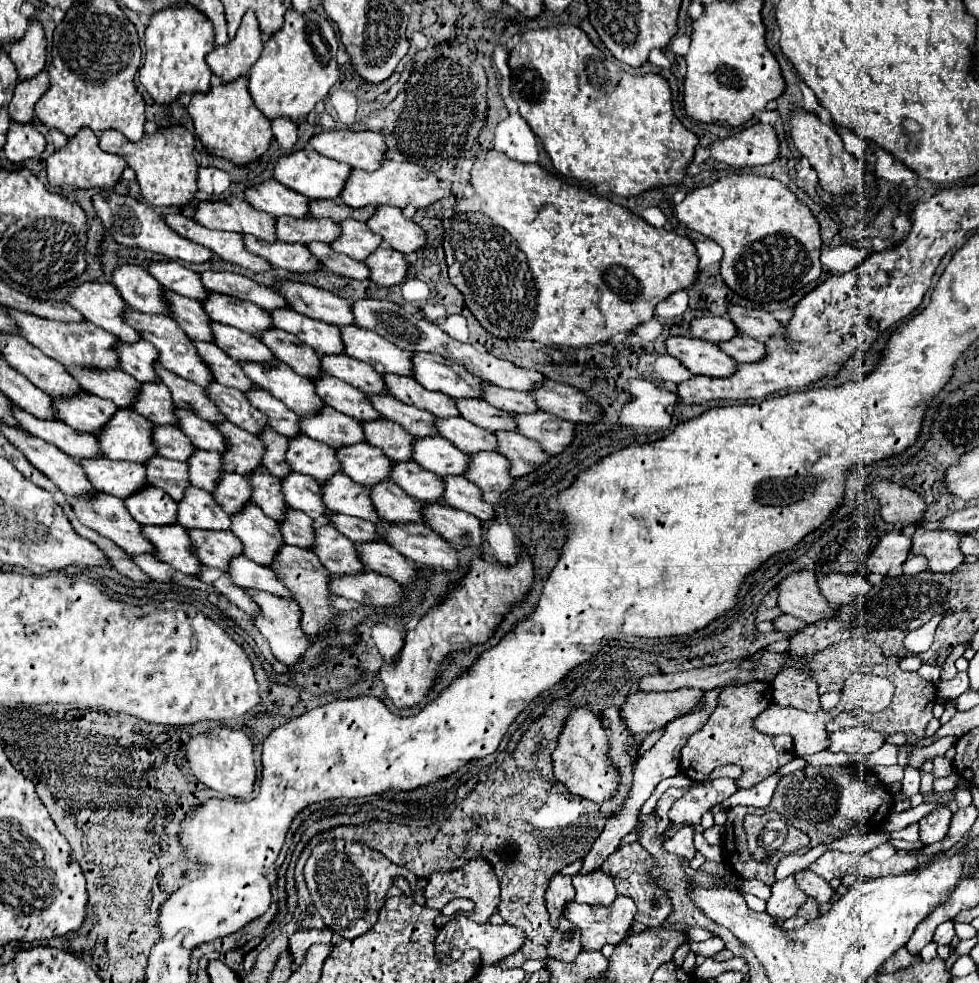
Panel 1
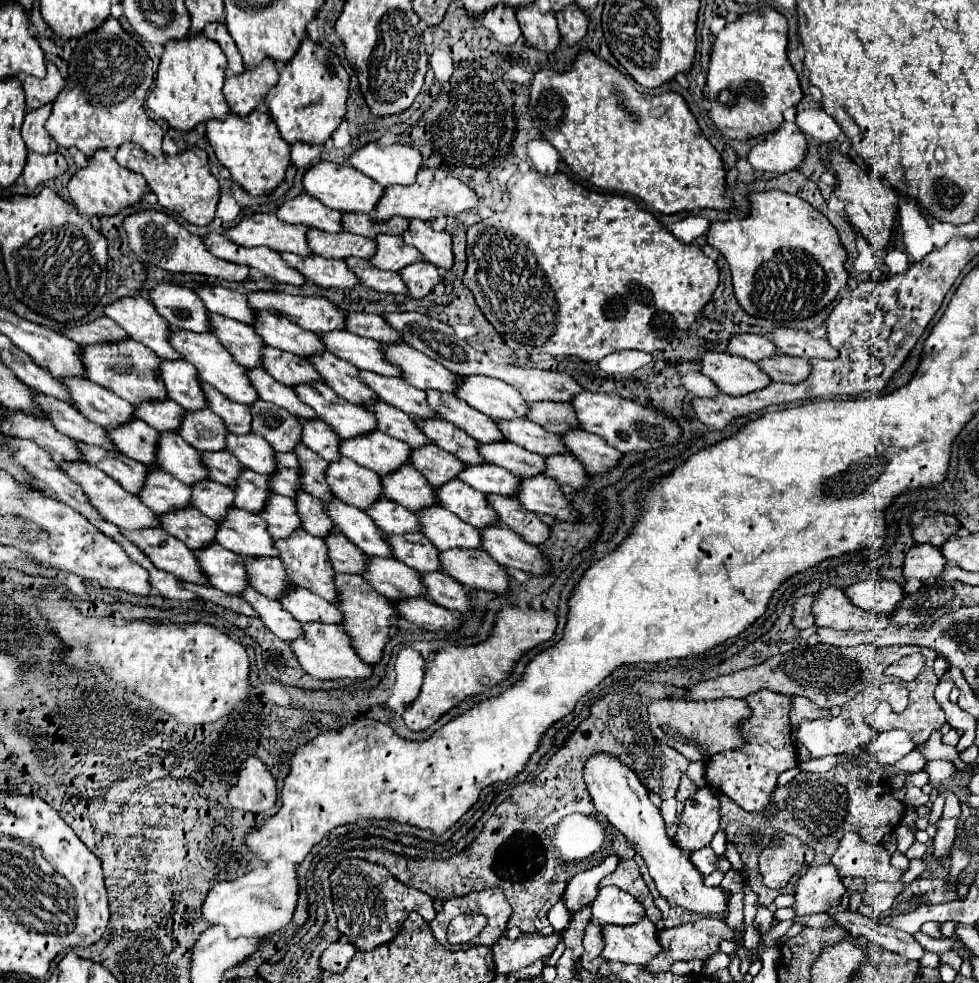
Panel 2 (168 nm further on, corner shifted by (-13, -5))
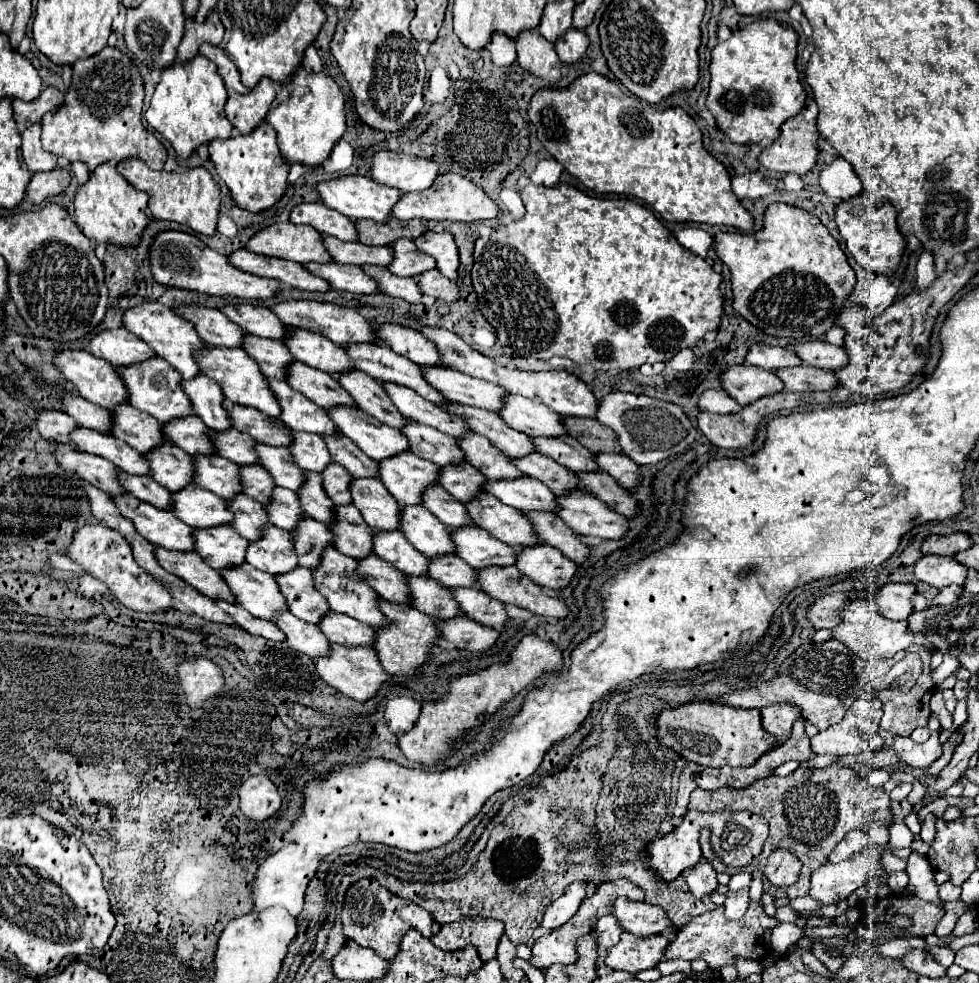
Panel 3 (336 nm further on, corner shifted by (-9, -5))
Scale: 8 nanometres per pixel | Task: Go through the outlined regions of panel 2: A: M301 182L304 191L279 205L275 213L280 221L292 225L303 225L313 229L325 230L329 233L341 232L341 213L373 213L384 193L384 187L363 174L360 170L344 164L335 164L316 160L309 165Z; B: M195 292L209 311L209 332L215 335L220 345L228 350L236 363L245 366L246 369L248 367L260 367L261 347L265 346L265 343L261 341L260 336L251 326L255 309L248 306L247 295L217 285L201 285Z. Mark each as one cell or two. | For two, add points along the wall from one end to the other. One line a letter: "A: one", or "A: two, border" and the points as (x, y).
A: two, border (304, 191), (322, 202), (340, 213)
B: two, border (209, 313), (220, 313), (250, 325)

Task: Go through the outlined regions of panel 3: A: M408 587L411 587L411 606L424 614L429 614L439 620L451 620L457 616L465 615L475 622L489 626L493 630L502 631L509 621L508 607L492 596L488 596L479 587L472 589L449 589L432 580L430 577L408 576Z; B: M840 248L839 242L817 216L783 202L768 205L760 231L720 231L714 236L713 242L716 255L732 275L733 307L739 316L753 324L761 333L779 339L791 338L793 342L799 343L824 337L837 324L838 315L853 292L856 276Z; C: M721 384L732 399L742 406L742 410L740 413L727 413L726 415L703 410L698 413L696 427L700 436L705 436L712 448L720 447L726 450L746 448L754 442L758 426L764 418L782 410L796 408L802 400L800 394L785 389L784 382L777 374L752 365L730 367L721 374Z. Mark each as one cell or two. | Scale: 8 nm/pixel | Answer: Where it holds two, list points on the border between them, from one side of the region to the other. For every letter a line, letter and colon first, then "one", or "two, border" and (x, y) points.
A: two, border (452, 589), (451, 593), (464, 614)
B: one
C: two, border (784, 389), (769, 396), (760, 397), (751, 404), (742, 407)

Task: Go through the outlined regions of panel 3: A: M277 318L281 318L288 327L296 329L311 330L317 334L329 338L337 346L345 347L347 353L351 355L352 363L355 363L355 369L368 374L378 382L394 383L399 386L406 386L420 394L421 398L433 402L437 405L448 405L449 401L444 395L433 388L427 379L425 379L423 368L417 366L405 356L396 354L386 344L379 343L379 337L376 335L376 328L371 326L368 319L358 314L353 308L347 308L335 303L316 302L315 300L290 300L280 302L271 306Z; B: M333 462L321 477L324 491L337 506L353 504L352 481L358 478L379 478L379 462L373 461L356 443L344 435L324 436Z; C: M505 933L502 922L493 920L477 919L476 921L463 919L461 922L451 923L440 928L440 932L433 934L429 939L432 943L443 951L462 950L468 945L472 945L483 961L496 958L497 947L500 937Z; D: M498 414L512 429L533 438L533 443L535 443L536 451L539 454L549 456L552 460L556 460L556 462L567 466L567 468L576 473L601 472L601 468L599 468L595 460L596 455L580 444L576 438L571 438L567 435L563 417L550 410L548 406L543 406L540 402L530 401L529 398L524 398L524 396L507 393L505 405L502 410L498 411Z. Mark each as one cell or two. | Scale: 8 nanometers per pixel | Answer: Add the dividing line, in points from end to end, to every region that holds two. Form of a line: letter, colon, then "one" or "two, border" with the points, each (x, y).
A: two, border (377, 342), (373, 344), (361, 342), (344, 346)
B: two, border (333, 462), (337, 461), (355, 478)
C: one
D: two, border (566, 435), (558, 437), (540, 436), (533, 439)

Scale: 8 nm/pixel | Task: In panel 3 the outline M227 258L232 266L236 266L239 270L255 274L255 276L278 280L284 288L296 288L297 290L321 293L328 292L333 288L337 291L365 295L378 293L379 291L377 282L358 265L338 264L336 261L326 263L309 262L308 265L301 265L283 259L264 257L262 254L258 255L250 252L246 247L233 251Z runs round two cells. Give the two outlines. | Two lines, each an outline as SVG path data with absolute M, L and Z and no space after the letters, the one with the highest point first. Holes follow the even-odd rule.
M246 247L233 251L227 258L239 270L278 280L284 288L321 293L331 290L328 281L311 274L305 265L296 262L264 257L250 252Z
M333 261L326 263L309 262L305 267L311 274L324 278L330 283L330 287L337 291L365 295L379 291L377 282L358 265L338 264L338 262Z

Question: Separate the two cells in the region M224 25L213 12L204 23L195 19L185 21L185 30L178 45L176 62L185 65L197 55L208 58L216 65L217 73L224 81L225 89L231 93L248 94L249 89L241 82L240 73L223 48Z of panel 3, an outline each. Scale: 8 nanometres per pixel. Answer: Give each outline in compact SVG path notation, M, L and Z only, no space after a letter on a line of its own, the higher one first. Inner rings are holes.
M216 12L208 15L204 23L195 19L186 20L184 35L177 49L176 62L185 65L196 59L200 45L223 45L224 34L224 25Z
M200 45L199 55L203 58L208 58L208 61L216 65L217 73L221 76L221 81L224 81L225 89L228 92L248 94L249 89L242 84L240 73L238 73L236 65L234 65L228 53L225 53L223 45Z

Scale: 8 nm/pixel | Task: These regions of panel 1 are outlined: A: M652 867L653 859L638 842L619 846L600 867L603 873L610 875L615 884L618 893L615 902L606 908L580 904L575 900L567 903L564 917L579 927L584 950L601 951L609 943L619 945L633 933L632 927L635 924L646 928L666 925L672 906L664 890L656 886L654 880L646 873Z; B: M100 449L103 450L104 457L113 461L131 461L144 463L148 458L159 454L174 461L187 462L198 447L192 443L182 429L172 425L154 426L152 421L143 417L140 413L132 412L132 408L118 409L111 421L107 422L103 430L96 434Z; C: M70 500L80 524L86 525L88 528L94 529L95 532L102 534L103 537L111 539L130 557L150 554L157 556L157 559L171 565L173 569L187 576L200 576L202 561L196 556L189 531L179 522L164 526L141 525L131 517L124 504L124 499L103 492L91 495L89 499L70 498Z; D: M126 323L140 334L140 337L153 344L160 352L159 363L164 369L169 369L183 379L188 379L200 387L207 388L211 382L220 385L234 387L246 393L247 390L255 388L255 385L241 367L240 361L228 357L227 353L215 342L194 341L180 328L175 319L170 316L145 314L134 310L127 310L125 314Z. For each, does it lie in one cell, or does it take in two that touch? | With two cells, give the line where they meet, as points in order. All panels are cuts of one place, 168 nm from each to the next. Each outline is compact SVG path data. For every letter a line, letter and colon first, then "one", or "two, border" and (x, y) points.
A: two, border (618, 896), (620, 894), (628, 896), (634, 902), (636, 906), (635, 923)
B: two, border (153, 425), (151, 428), (151, 441), (157, 453)
C: two, border (142, 525), (140, 527), (142, 534), (153, 546), (156, 555)
D: two, border (194, 342), (199, 357), (216, 381)

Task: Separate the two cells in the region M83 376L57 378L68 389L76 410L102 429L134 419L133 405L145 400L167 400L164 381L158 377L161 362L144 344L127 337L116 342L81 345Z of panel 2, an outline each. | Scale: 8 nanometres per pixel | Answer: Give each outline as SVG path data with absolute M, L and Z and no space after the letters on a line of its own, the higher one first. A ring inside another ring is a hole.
M130 337L116 342L81 345L81 359L84 377L112 391L130 405L136 405L145 400L167 400L164 381L158 377L160 357L144 344Z
M84 376L57 378L68 389L76 410L102 429L125 424L134 419L134 408L112 391Z

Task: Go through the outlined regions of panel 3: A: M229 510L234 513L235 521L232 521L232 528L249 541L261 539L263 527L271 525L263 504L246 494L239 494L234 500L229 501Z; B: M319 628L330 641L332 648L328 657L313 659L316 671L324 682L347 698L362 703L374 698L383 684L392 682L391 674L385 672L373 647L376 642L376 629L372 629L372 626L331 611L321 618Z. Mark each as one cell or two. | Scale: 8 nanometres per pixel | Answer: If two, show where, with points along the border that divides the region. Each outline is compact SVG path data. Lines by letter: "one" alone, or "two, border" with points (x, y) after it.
A: one
B: two, border (331, 644), (352, 646), (372, 647)

